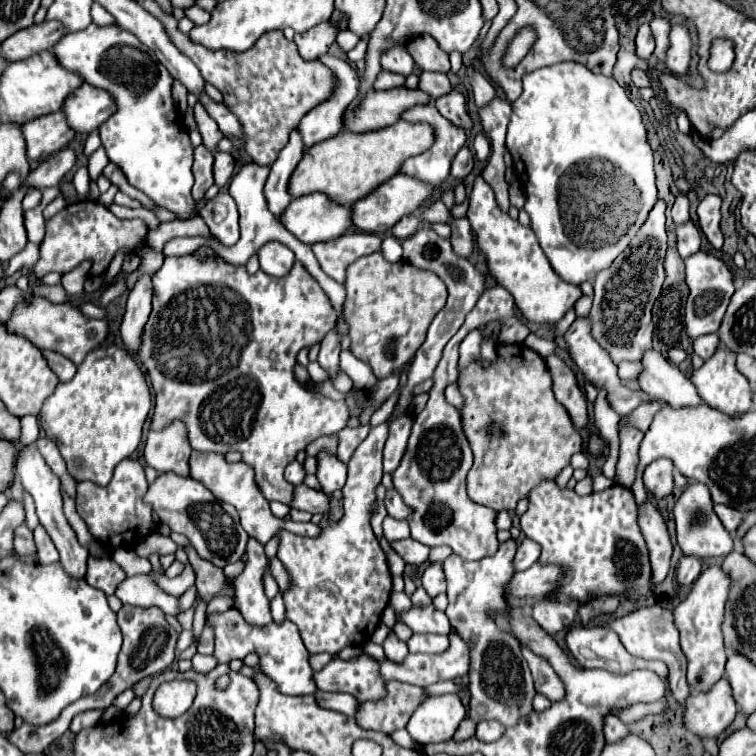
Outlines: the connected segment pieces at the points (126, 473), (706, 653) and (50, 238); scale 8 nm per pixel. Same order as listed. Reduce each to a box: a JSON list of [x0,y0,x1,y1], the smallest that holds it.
[[75,459,157,547],[673,567,729,693],[35,201,147,277]]

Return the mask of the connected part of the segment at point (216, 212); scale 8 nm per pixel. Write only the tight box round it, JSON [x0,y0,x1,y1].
[201,191,239,245]

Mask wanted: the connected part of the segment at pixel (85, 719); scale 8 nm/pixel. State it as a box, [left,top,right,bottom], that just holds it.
[69,709,103,733]

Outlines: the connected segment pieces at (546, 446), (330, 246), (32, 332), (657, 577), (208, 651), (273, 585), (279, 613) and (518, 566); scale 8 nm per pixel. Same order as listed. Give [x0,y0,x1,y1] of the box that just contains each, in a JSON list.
[[457,345,583,511],[313,231,381,283],[7,297,109,365],[637,501,671,583],[197,624,214,655],[263,569,279,599],[271,595,285,623],[513,539,539,571]]

